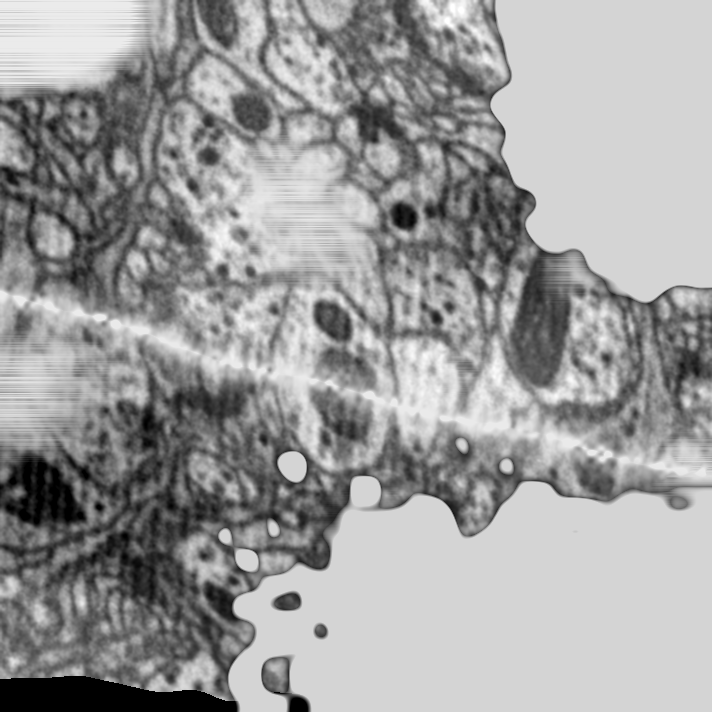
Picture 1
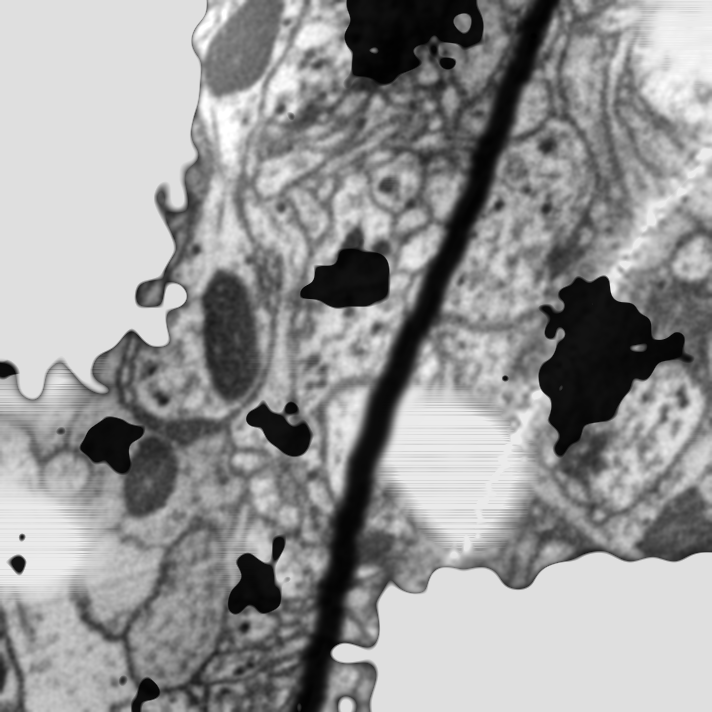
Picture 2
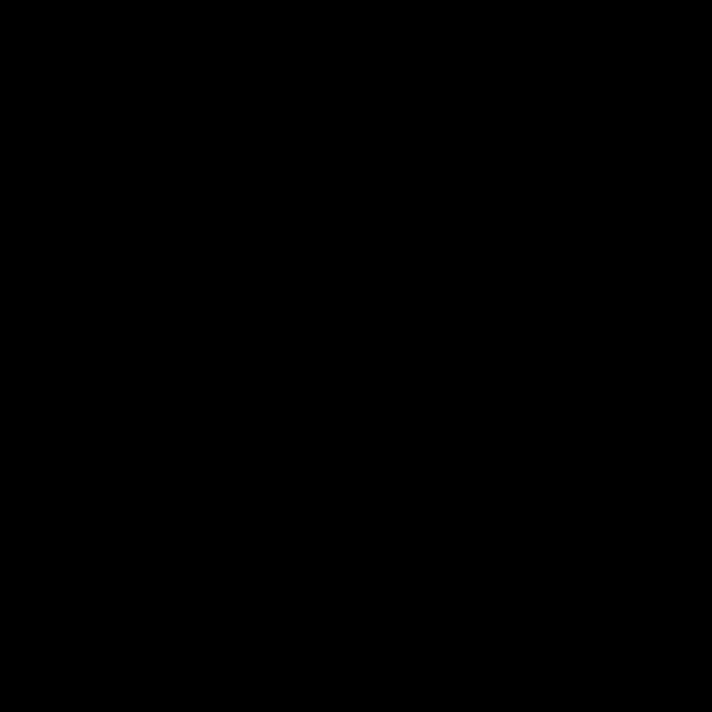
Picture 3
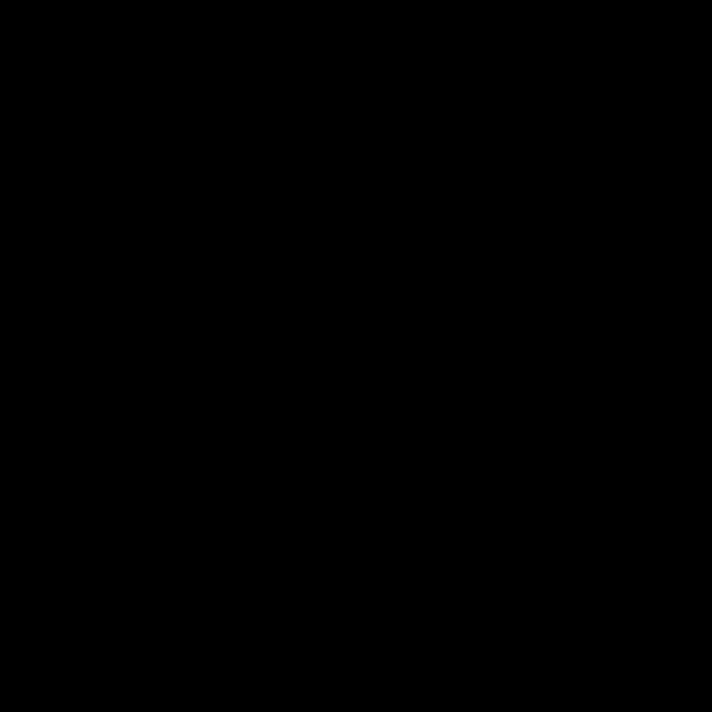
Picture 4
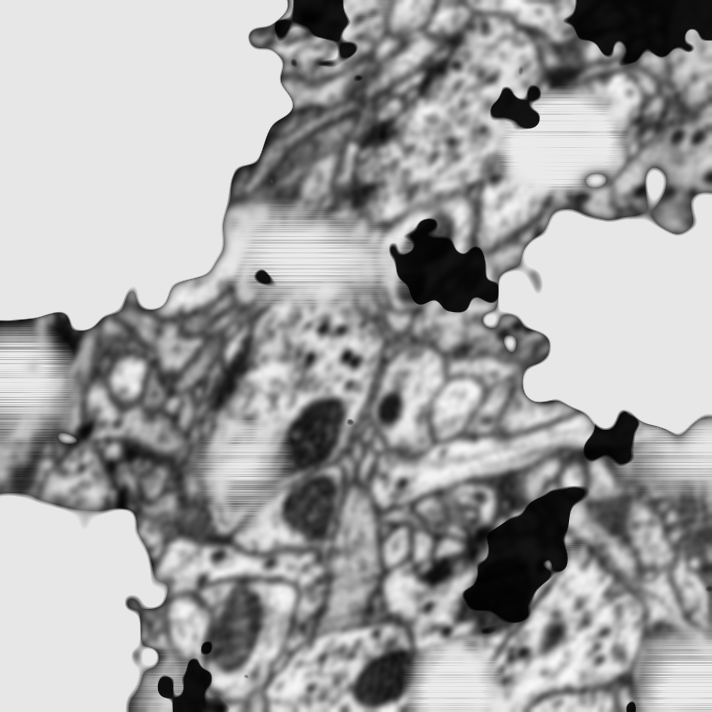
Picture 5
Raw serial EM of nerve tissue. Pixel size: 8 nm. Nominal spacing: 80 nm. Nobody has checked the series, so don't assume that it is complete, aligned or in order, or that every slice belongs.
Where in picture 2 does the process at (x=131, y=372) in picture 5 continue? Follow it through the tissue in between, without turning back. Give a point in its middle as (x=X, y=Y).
(x=695, y=262)

